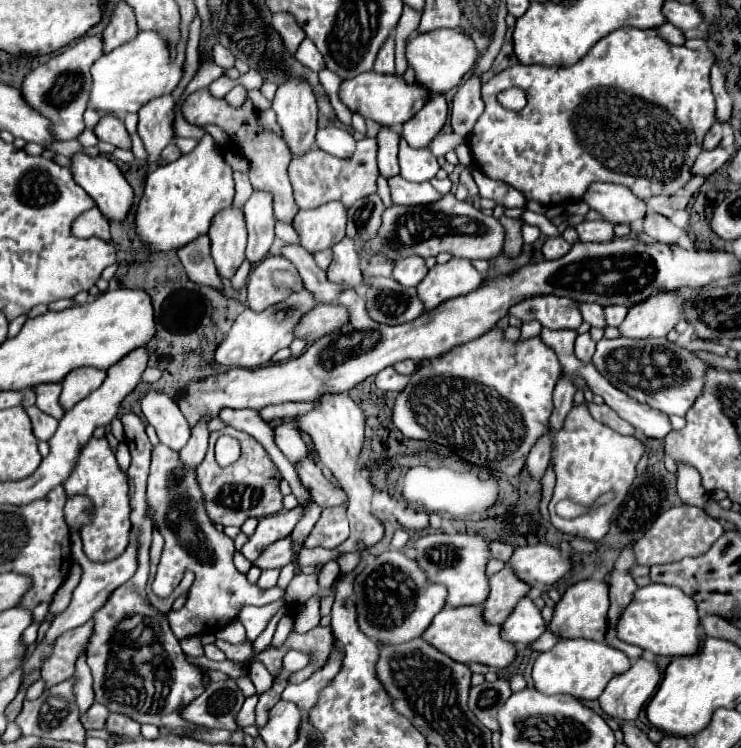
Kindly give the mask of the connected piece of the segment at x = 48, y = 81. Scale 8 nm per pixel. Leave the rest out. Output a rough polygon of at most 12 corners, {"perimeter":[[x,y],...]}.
{"perimeter":[[99,36],[31,70],[21,94],[57,140],[85,124]]}

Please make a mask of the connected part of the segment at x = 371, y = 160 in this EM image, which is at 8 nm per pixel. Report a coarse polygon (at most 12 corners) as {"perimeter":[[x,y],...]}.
{"perimeter":[[377,140],[353,158],[313,148],[289,164],[299,208],[377,192]]}

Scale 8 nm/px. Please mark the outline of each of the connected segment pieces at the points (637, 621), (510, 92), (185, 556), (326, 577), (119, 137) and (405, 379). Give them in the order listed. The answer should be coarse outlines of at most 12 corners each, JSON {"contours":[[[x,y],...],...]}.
{"contours":[[[677,586],[637,588],[617,638],[657,656],[699,650],[699,612]],[[519,88],[501,92],[497,99],[503,107],[519,111],[527,104]],[[153,448],[147,498],[165,538],[153,580],[179,640],[283,596],[247,582],[205,514],[197,472]],[[339,556],[323,566],[319,584],[329,588],[341,572]],[[103,114],[93,132],[117,148],[131,148],[131,138],[115,114]],[[385,368],[375,376],[381,390],[401,392],[409,376],[401,376],[395,368]]]}

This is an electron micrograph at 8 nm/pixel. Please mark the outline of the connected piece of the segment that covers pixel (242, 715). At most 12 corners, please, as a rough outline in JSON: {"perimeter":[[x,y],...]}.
{"perimeter":[[257,696],[245,698],[237,714],[237,726],[255,724]]}

